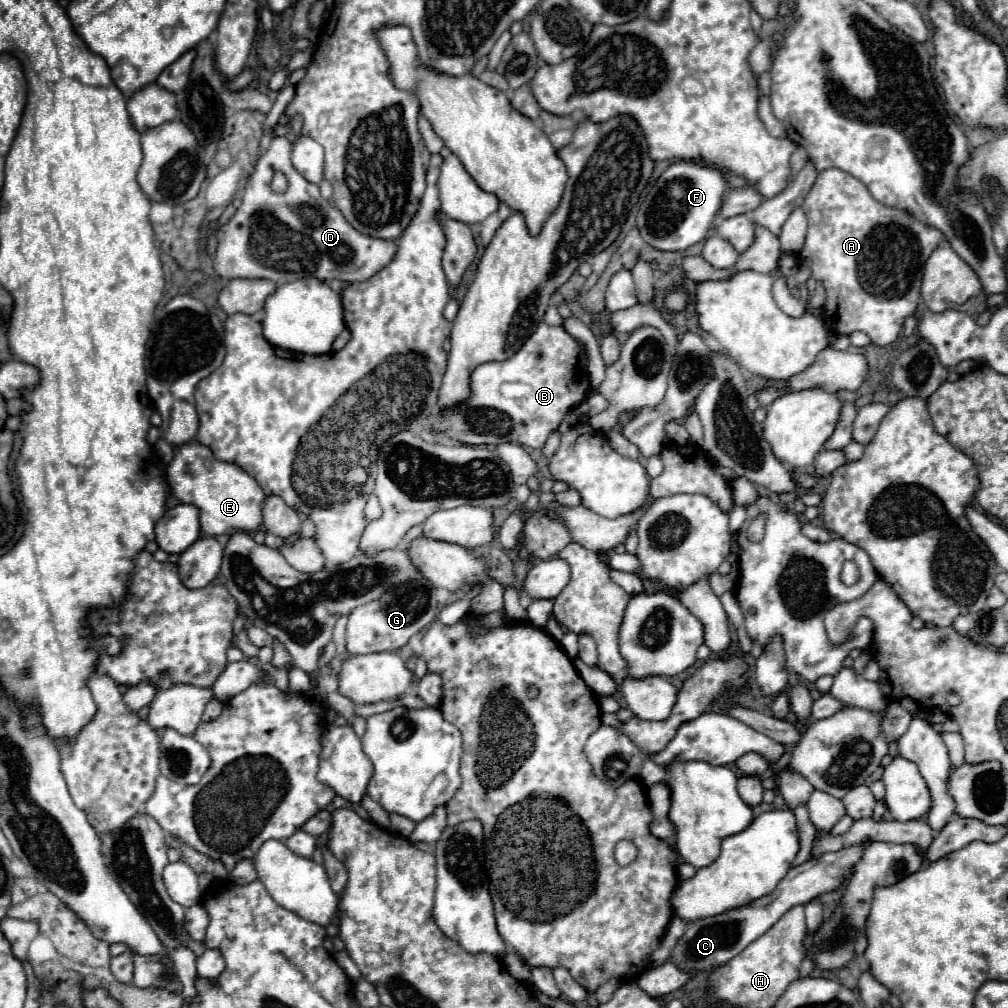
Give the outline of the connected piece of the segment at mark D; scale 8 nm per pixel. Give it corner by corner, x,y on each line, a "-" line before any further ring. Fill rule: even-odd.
274,137
270,149
256,161
256,171
248,177
238,211
216,235
216,273
224,279
270,279
276,285
302,277
316,277
320,281
340,279
344,283
370,279
394,257
394,241
358,233
344,215
320,195
318,187
292,167
290,149
292,143
288,137
-
276,171
282,171
288,179
284,195
276,195
270,187

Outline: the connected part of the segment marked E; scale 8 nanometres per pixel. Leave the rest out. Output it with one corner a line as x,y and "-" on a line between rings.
198,441
174,447
174,459
166,467
166,481
176,499
198,507
200,527
206,535
216,537
226,531
254,531
262,525
262,501
266,495
254,477
234,463
218,461
210,447

